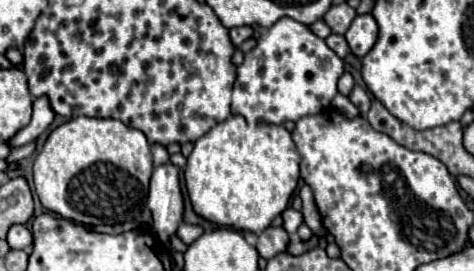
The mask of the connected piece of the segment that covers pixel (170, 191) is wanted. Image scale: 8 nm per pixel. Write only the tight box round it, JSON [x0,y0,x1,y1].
[148,163,184,243]

